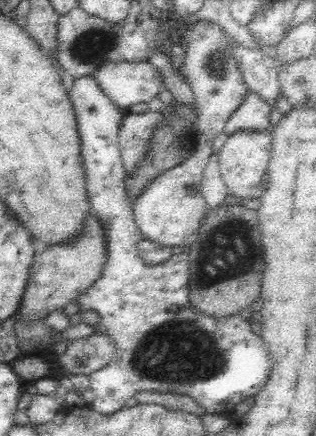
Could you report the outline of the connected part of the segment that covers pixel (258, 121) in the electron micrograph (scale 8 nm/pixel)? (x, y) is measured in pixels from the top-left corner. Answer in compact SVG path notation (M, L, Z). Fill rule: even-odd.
M246 91L246 98L238 108L233 110L224 126L224 132L233 134L239 130L272 130L269 123L269 113L273 108L257 93Z

